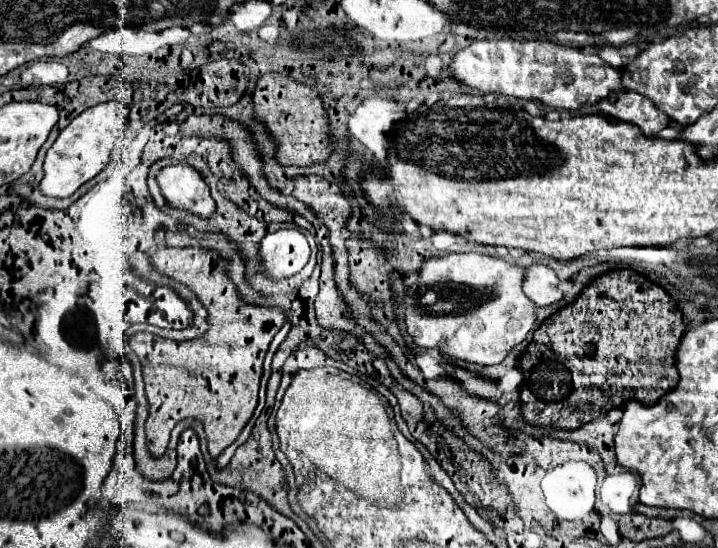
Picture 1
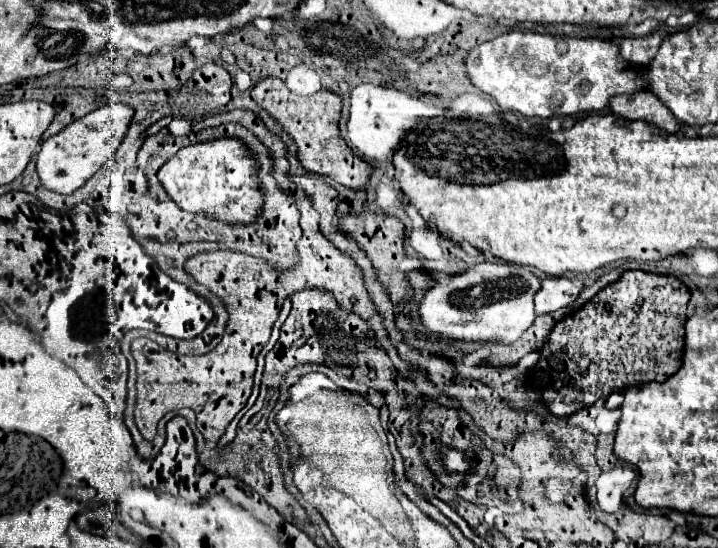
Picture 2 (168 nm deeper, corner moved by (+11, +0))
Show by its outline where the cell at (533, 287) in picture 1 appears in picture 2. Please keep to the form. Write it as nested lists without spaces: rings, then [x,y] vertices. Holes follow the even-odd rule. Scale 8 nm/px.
[[[548,276],[540,282],[540,290],[534,296],[536,314],[548,314],[558,308],[564,308],[576,300],[580,288],[574,286],[568,278]]]

